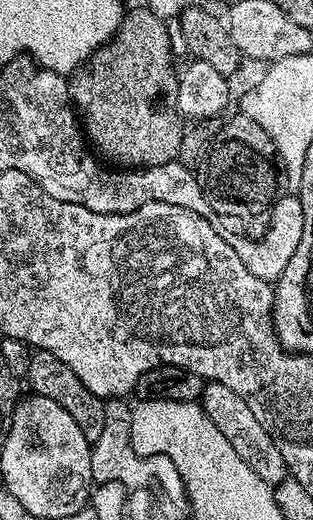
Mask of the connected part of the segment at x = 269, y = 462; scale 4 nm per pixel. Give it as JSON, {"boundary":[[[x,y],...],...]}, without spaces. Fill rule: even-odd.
{"boundary":[[[215,381],[205,382],[204,392],[198,401],[204,408],[206,417],[214,421],[214,426],[222,432],[222,437],[230,441],[230,446],[238,452],[238,457],[262,477],[262,481],[273,485],[281,483],[283,479],[289,478],[286,461],[282,461],[282,453],[278,453],[278,445],[274,445],[274,437],[266,429],[262,429],[262,421],[254,417],[254,412],[246,406],[246,401],[234,393],[234,389]]]}

